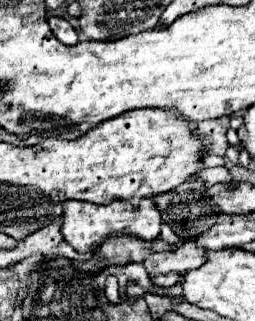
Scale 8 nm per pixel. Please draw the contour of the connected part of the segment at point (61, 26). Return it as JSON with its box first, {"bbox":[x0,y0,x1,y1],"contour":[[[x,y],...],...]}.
{"bbox":[47,16,79,46],"contour":[[[51,16],[47,22],[49,22],[49,26],[51,26],[53,34],[57,36],[57,40],[61,40],[63,44],[67,44],[67,46],[73,46],[73,44],[77,44],[77,42],[79,42],[79,38],[77,38],[77,32],[73,30],[73,26],[71,26],[71,24],[69,24],[65,18]]]}

